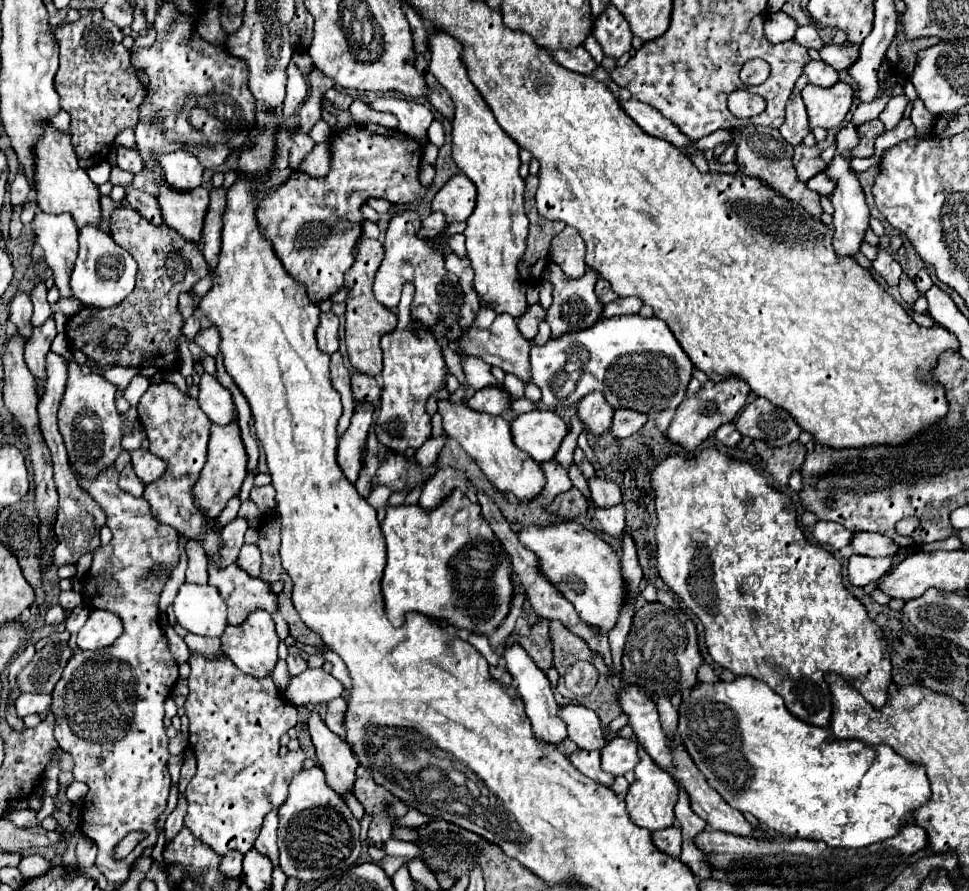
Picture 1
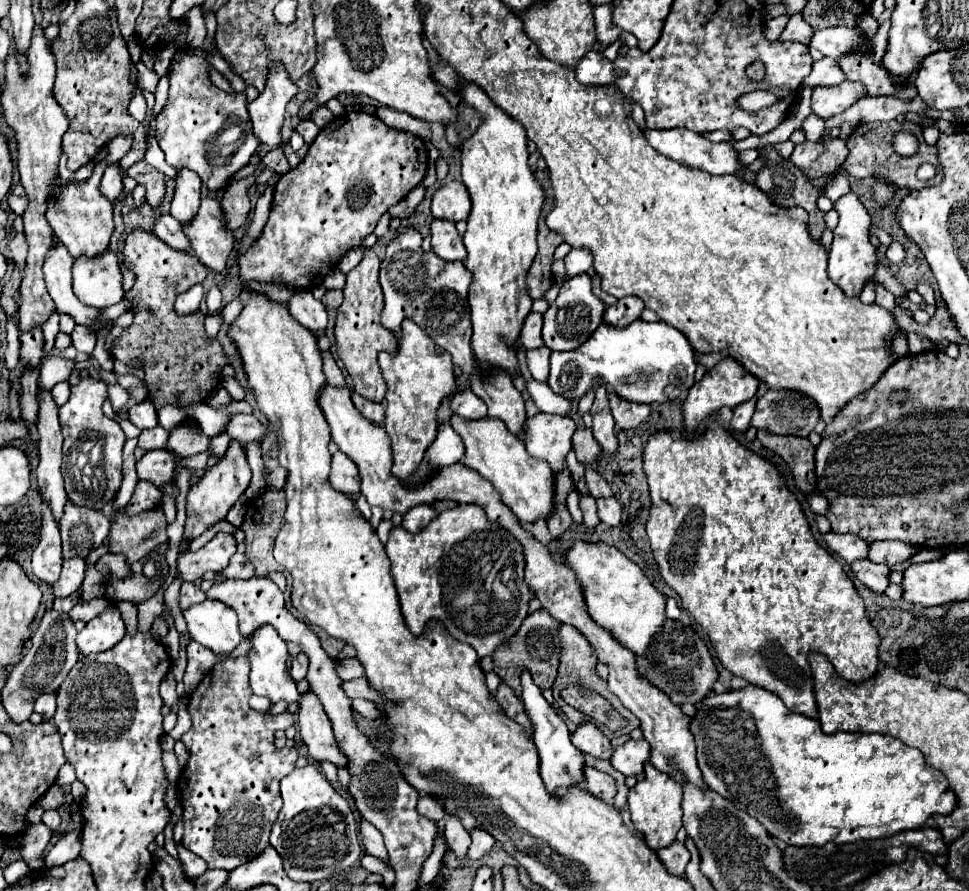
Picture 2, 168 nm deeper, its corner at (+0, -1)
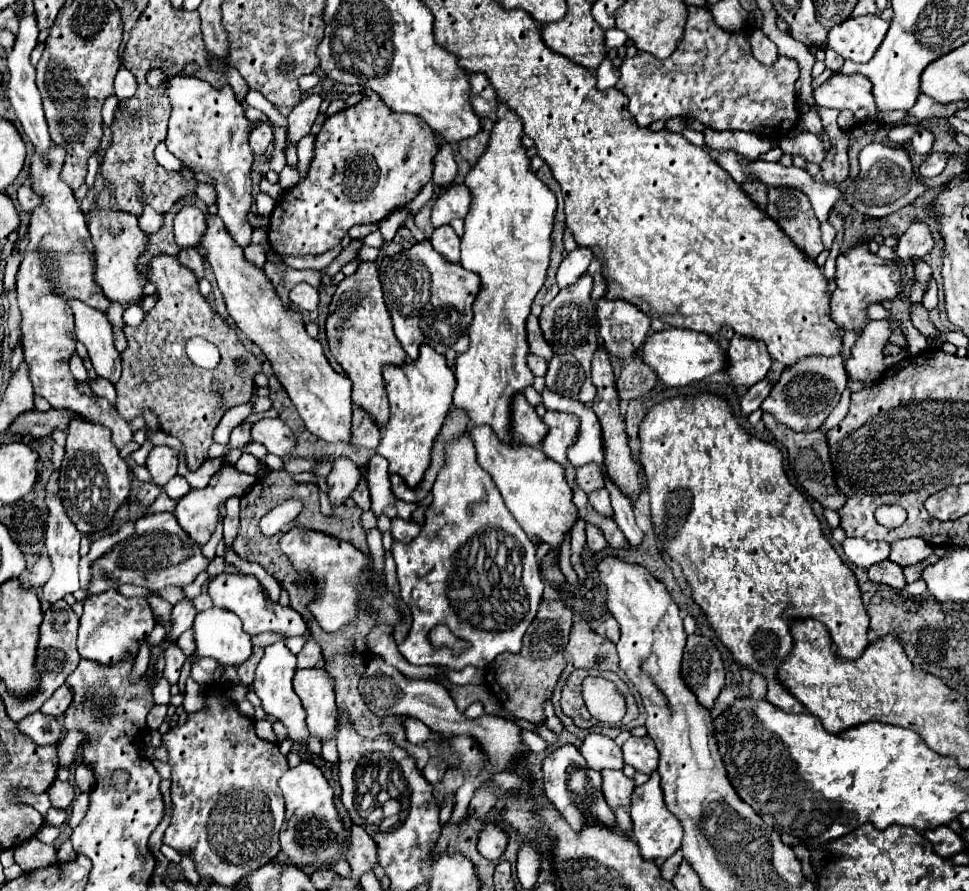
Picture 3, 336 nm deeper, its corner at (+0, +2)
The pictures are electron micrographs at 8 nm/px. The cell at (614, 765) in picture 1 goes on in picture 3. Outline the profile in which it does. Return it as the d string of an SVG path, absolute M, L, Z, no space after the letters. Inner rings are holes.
M650 736L628 738L622 750L624 750L624 762L634 766L638 772L652 774L658 768L658 750Z

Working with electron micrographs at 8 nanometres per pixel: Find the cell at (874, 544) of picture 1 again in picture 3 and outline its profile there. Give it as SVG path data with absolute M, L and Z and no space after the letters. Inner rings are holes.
M906 538L906 540L898 540L896 544L892 544L890 560L904 568L904 566L912 566L912 564L922 562L930 554L932 554L930 544L926 544L920 538Z

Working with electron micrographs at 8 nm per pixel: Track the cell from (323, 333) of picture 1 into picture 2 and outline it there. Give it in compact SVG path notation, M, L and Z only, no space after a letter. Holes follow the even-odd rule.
M300 291L300 295L292 295L290 313L296 321L300 321L312 333L324 333L328 325L328 313L320 301L314 299L310 291Z

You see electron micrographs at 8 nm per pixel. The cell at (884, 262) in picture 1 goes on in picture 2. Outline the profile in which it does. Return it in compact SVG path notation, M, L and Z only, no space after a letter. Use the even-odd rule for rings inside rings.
M876 285L876 303L882 305L884 309L888 309L888 311L892 311L894 305L896 305L894 295L884 285Z

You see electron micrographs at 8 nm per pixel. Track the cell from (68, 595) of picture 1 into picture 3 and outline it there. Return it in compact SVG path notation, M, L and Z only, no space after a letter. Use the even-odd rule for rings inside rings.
M40 556L40 560L34 564L34 568L28 574L20 576L18 582L24 590L40 590L48 582L50 574L52 574L52 566L50 566L48 556Z

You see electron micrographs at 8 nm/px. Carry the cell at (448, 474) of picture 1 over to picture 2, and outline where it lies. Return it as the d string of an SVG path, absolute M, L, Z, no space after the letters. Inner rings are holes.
M420 503L416 507L412 507L406 515L404 515L404 521L402 521L402 527L416 533L420 529L424 529L436 515L436 507L430 505L430 503Z

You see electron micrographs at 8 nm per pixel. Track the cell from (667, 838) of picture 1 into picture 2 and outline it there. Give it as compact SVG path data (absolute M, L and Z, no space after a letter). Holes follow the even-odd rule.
M674 841L672 845L658 849L656 855L664 863L668 873L674 873L674 875L684 875L684 867L690 861L690 853L682 841Z

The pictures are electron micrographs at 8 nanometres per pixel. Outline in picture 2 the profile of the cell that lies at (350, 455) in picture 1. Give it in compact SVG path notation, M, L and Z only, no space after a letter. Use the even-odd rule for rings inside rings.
M334 453L332 455L330 483L332 483L334 489L338 489L342 493L348 493L348 495L360 493L358 467L354 465L354 461L348 455L344 455L344 453Z

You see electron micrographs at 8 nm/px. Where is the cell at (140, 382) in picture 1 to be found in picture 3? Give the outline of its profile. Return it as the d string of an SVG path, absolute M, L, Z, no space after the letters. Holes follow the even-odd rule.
M70 300L70 304L76 318L76 336L86 346L92 368L98 376L116 384L120 380L122 360L112 344L112 326L108 324L108 316L80 300Z

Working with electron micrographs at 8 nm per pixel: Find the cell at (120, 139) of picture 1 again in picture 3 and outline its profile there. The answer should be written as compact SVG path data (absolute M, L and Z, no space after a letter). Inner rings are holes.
M92 210L88 214L88 230L94 242L94 256L96 256L96 282L102 286L106 298L122 304L128 308L132 304L140 304L144 298L144 284L146 276L138 272L138 258L144 254L148 246L148 236L140 230L138 218L126 212L116 210Z

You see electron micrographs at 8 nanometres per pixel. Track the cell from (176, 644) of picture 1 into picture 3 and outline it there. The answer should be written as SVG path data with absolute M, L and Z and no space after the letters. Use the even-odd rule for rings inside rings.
M224 464L220 472L216 472L210 480L210 484L202 490L190 490L184 498L180 498L176 502L176 508L174 508L174 516L178 518L178 524L182 526L182 530L200 546L204 546L216 524L218 524L218 506L224 504L230 496L244 496L246 492L250 492L252 484L256 482L256 476L250 476L250 474L242 474L242 472L236 472L230 464Z

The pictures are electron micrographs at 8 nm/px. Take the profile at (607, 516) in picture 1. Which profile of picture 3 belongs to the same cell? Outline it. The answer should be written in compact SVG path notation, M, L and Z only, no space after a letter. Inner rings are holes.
M606 488L596 490L596 492L588 494L588 500L590 500L590 504L594 506L594 510L596 510L596 512L600 512L600 514L604 514L604 516L612 516L610 494L608 494L608 490L606 490Z

